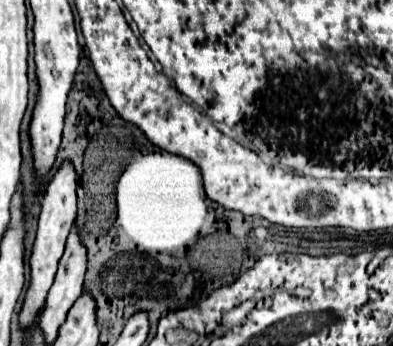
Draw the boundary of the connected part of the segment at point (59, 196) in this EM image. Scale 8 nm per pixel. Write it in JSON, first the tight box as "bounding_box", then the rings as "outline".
{"bounding_box":[18,161,76,329],"outline":[[[66,161],[66,163],[60,165],[56,175],[48,183],[46,195],[42,199],[42,211],[40,211],[40,219],[38,219],[38,233],[36,233],[36,241],[34,241],[32,255],[30,255],[30,285],[24,293],[22,311],[18,313],[20,329],[32,329],[34,321],[36,321],[36,315],[44,307],[44,299],[48,295],[48,289],[50,289],[52,281],[54,281],[56,267],[58,267],[58,261],[64,253],[66,239],[70,235],[74,219],[76,219],[76,171],[74,171],[72,163]]]}

